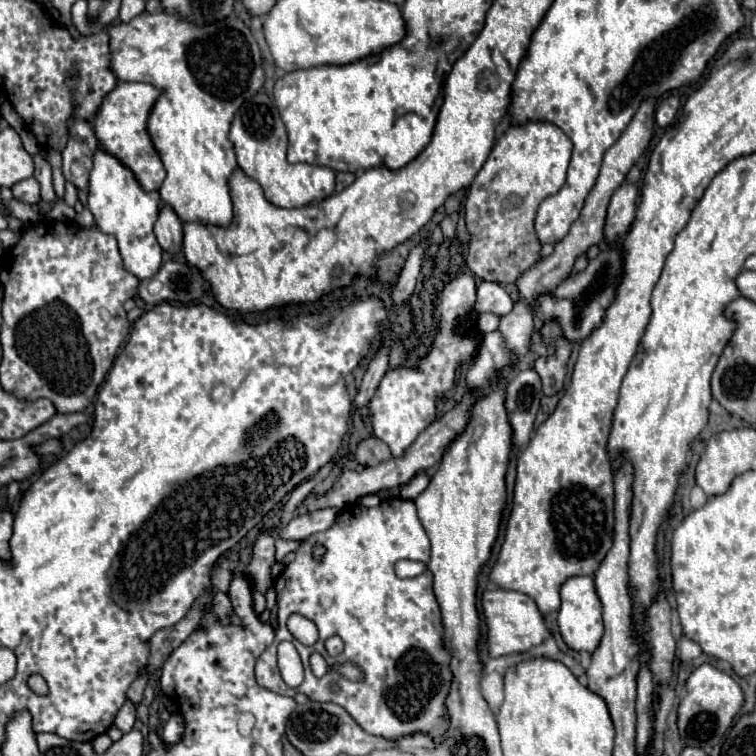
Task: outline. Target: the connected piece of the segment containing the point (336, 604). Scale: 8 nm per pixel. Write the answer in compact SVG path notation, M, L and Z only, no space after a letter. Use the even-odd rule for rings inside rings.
M389 499L371 509L357 503L345 507L331 529L305 539L295 551L295 559L275 581L279 629L275 641L257 659L255 673L259 685L289 697L305 693L311 701L333 701L371 735L397 739L407 733L423 731L439 737L447 729L443 701L451 685L451 673L447 669L449 653L443 649L441 637L441 611L433 595L433 573L425 569L417 577L399 579L393 569L399 559L429 563L429 557L431 543L413 501ZM317 543L325 547L321 559L315 559L313 555ZM291 613L305 615L317 625L319 641L313 649L291 637L287 629ZM331 635L339 635L345 643L343 653L333 659L333 665L353 663L361 667L363 681L349 681L335 669L321 679L311 673L311 651L319 651L329 663L329 653L325 653L323 643ZM281 641L291 641L297 647L305 667L305 681L295 689L281 681L277 669L277 645ZM331 679L339 683L339 695L331 695Z

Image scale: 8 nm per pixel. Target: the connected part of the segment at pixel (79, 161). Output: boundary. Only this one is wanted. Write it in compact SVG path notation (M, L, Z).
M77 119L69 121L69 143L63 151L63 175L79 191L89 189L89 173L97 145L99 143L91 123Z

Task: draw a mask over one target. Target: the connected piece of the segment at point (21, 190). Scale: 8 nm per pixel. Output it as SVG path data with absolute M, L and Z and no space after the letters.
M29 177L27 181L19 181L19 185L13 185L11 191L17 201L23 201L23 203L39 203L41 201L39 183L35 181L35 177Z

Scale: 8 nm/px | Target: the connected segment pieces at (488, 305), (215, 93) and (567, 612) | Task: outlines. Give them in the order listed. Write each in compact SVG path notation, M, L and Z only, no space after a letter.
M489 281L479 283L477 303L475 303L477 313L495 313L495 315L503 317L511 309L513 309L513 301L499 283L489 283Z
M159 9L157 13L141 13L129 23L111 23L105 27L111 37L111 69L119 81L143 81L163 89L149 115L149 135L161 155L167 177L159 189L161 201L169 205L183 223L197 221L201 225L227 227L233 221L229 179L237 169L233 145L227 139L231 121L243 105L245 89L261 89L265 83L261 49L249 27L235 15L207 27L191 25L175 15Z
M589 575L569 577L561 585L561 607L559 607L557 623L559 623L559 629L561 629L565 643L571 649L591 653L599 645L601 635L603 635L603 619L601 619L601 601L595 593L593 577L589 577Z

